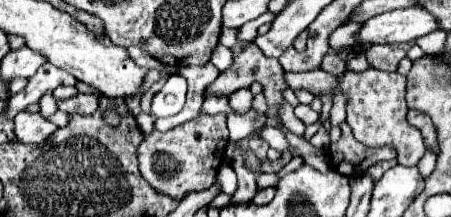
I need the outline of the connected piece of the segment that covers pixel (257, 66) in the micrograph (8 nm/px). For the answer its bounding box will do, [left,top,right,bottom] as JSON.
[204,43,288,139]

